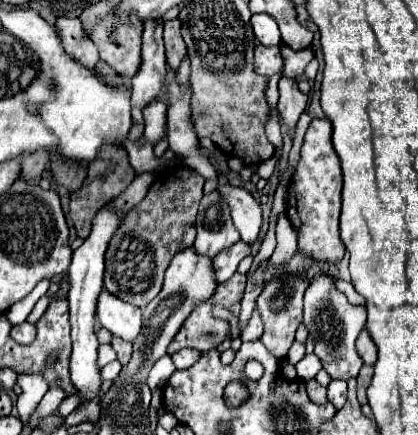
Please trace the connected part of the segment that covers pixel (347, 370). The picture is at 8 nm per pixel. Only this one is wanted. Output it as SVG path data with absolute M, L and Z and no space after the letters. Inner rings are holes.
M329 275L315 277L311 285L305 291L305 307L303 307L303 323L307 329L311 329L315 337L315 355L323 361L323 369L331 375L331 379L351 379L357 377L359 369L363 367L357 351L355 351L355 339L365 327L365 307L363 305L351 305L343 293L339 293L331 281ZM327 317L327 329L317 329L315 319Z

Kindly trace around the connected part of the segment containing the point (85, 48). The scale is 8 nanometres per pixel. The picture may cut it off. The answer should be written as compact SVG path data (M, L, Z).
M59 17L57 19L57 29L61 33L65 51L73 55L77 61L81 61L87 67L95 67L99 61L97 47L89 37L85 37L85 31L81 27L79 19L69 19L69 17Z

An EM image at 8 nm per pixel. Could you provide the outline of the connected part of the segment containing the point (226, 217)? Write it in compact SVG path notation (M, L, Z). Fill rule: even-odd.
M213 189L211 193L203 195L197 215L197 239L193 245L195 253L213 259L213 255L219 255L239 239L241 235L239 231L235 231L229 207L219 191Z

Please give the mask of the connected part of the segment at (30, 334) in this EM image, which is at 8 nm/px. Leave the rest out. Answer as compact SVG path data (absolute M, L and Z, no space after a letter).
M21 323L21 325L15 325L13 329L11 329L11 337L17 341L17 343L21 343L21 345L29 345L33 339L35 339L35 325L31 325L31 323Z

